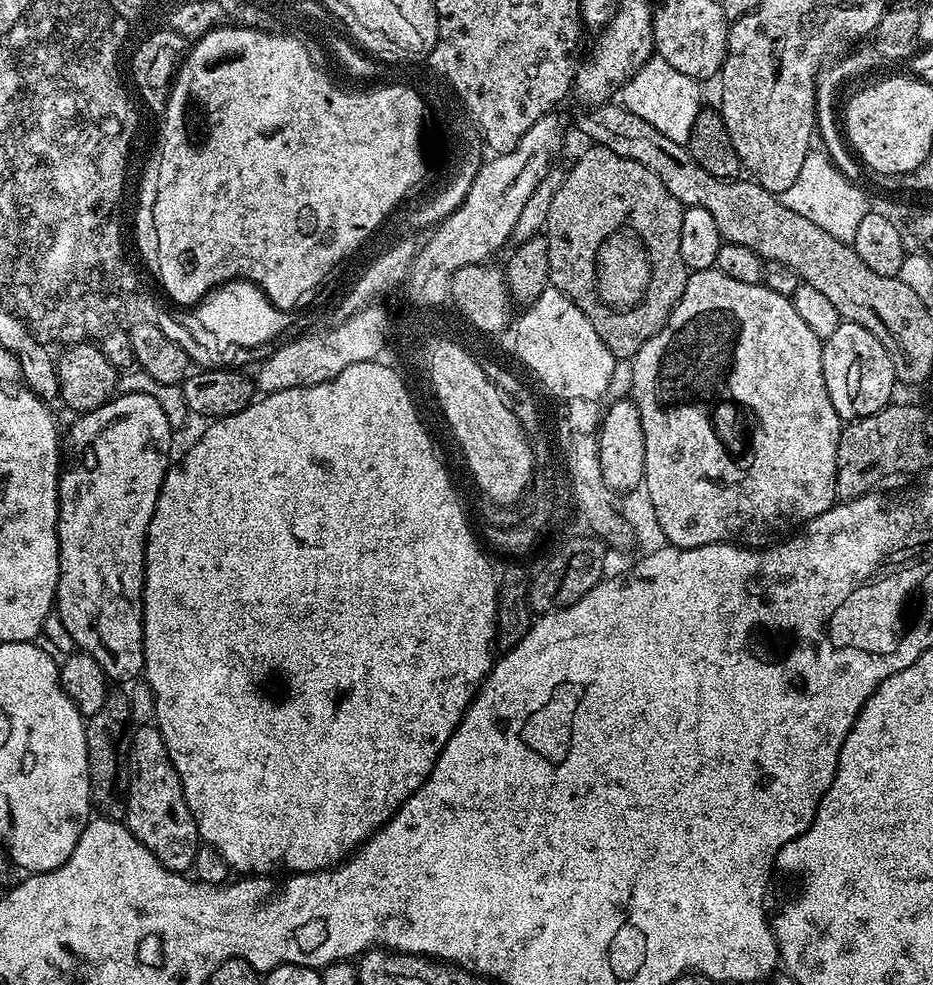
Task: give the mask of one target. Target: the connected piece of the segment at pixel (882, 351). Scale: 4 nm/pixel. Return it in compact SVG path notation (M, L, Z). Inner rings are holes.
M842 322L838 326L838 330L834 330L834 334L830 334L828 340L823 341L824 349L822 350L822 374L826 378L826 390L830 394L830 402L834 402L834 410L840 415L841 421L851 422L854 420L861 420L863 416L869 416L875 412L880 412L887 408L890 401L893 399L892 387L897 387L898 381L896 378L896 371L892 365L892 358L888 351L882 346L882 342L874 334L870 334L870 330L866 330L862 326L851 322Z

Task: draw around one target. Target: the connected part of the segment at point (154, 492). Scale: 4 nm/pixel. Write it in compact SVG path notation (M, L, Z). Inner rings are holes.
M126 392L96 408L75 417L72 429L66 432L66 455L62 460L60 474L60 517L56 523L56 533L60 543L60 577L56 583L55 611L59 613L66 629L69 630L75 647L79 651L90 654L98 666L102 666L109 681L132 680L144 671L144 547L148 544L148 527L158 502L158 494L162 490L162 482L168 474L170 459L167 452L172 448L172 435L174 429L167 421L166 414L159 402L150 394Z

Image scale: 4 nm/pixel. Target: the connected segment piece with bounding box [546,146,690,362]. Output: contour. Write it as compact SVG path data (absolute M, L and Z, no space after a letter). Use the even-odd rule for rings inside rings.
M592 146L588 149L590 149L589 152L582 153L577 158L576 165L569 172L567 170L561 182L561 188L554 194L554 200L550 205L549 216L558 216L558 218L548 218L547 224L556 224L556 226L546 226L549 250L548 283L568 296L584 312L586 318L593 324L599 338L612 351L617 361L628 362L638 354L638 350L642 350L642 346L646 346L646 342L650 342L650 338L654 338L668 325L670 314L678 306L688 285L690 273L682 262L682 218L685 207L678 202L678 199L674 198L674 195L670 194L670 190L666 190L658 177L655 177L646 166L630 161L629 158L619 157L618 154L614 154L604 147ZM596 192L598 194L604 194L604 192L620 194L618 198L630 198L632 204L636 198L636 204L638 204L636 208L640 208L640 204L642 204L642 216L634 216L634 208L626 216L586 216L590 196L594 196ZM616 220L622 220L622 222L636 220L636 236L646 248L646 278L650 282L646 302L644 302L644 308L640 308L640 312L631 311L628 316L612 316L611 311L604 312L604 308L600 304L596 304L596 299L593 297L593 286L590 283L591 280L620 280L618 270L614 272L614 268L612 268L612 250L610 250L612 246L610 244L608 244L608 254L606 254L610 258L600 260L600 264L594 264L594 242L598 242L594 238L606 234L608 224L614 224ZM594 224L600 224L604 230L588 230L586 228L586 226L594 226Z

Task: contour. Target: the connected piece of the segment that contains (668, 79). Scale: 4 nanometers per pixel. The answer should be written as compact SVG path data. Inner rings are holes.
M654 56L623 85L620 102L628 111L652 124L668 138L684 144L689 141L695 120L702 109L699 88L699 83L692 77L675 70L665 59Z

